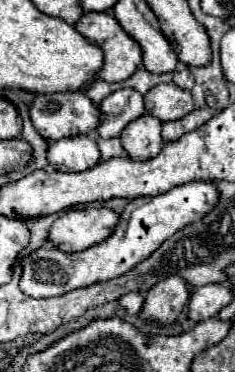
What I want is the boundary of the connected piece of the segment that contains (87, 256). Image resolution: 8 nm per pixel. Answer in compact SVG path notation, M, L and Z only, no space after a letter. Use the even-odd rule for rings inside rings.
M191 181L157 197L137 197L123 209L115 231L105 241L79 253L63 253L59 249L41 247L27 255L23 259L23 277L19 285L23 293L43 299L69 293L71 289L79 289L83 285L115 279L145 261L175 231L203 219L217 203L219 191L211 181Z

